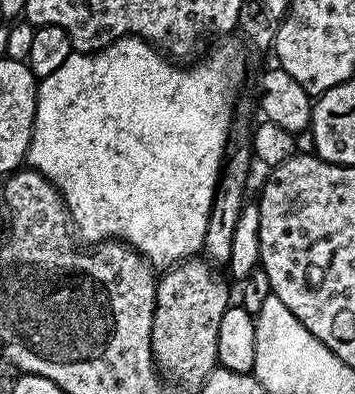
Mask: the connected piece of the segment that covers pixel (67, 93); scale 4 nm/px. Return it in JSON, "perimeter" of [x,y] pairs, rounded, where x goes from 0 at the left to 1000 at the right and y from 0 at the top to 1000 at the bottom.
{"perimeter":[[[352,91],[315,107],[301,122],[282,124],[279,132],[200,137],[180,157],[180,168],[169,168],[169,178],[115,195],[107,218],[107,266],[96,282],[96,338],[85,353],[85,376],[73,383],[73,406],[82,424],[152,464],[186,518],[194,566],[223,612],[245,609],[239,617],[254,624],[285,619],[293,609],[363,619],[445,685],[487,680],[493,670],[555,652],[572,637],[577,579],[592,561],[603,490],[614,485],[637,368],[648,363],[648,292],[659,284],[656,269],[648,266],[648,211],[656,208],[659,190],[682,193],[693,183],[690,137],[670,124],[665,104],[645,102],[606,109],[614,114],[603,124],[589,124],[592,152],[569,152],[538,173],[487,173],[476,162],[482,155],[423,104],[397,102],[389,91]]]}

